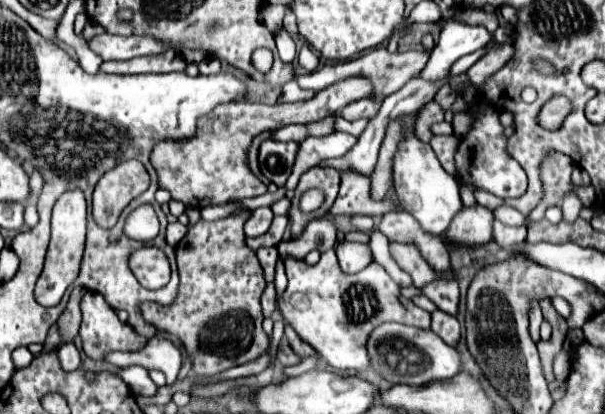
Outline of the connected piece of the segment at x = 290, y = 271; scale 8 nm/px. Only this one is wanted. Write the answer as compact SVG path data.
M328 249L320 255L320 261L316 265L288 259L286 275L288 289L278 299L282 317L306 343L316 349L320 359L324 359L334 369L366 371L370 367L366 345L376 325L394 321L418 329L430 329L430 313L414 305L410 299L402 297L398 283L394 283L386 269L376 261L360 273L348 275L340 271L335 249Z

